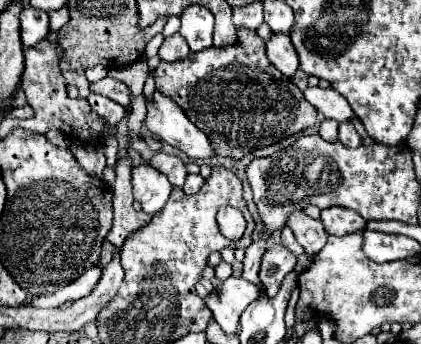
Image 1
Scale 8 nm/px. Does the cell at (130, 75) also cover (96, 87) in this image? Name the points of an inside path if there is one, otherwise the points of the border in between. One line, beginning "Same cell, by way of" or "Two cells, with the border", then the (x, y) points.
Two cells, with the border (108, 77), (113, 78), (114, 80), (119, 80), (120, 82), (126, 84), (129, 90), (131, 100)

